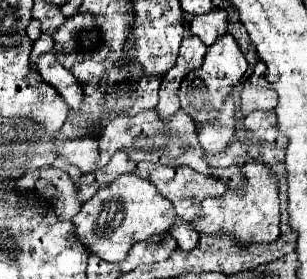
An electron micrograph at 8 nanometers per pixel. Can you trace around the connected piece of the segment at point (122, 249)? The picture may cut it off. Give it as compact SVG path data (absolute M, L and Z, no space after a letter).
M120 175L108 187L100 189L92 199L88 199L74 215L72 223L76 225L76 235L94 255L102 257L104 261L118 263L126 257L134 243L166 233L174 219L176 215L172 203L162 197L154 185L136 175Z

